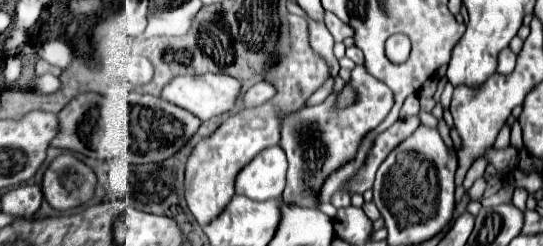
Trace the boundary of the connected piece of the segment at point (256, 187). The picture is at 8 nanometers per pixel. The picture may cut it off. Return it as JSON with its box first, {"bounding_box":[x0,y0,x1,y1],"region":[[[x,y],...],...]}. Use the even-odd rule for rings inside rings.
{"bounding_box":[236,145,288,201],"region":[[[278,145],[268,147],[238,173],[236,193],[254,201],[278,199],[286,187],[286,169],[288,161],[282,149]]]}

